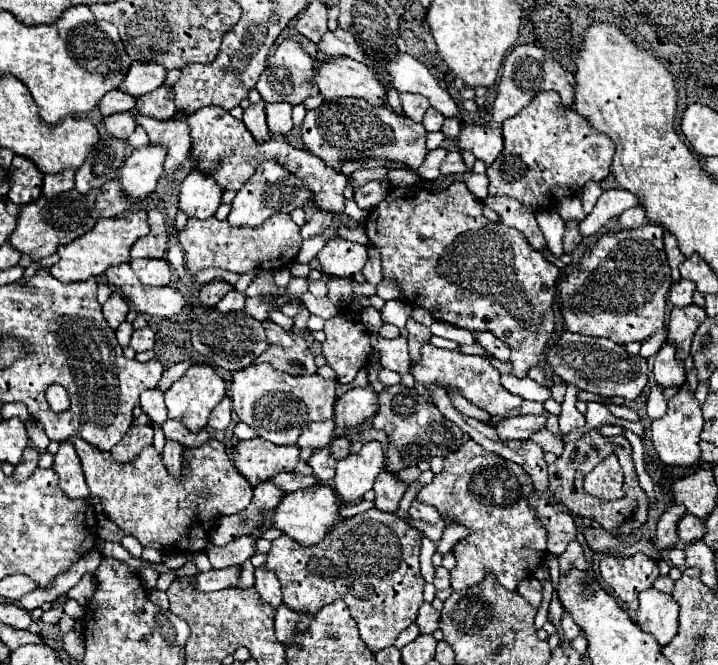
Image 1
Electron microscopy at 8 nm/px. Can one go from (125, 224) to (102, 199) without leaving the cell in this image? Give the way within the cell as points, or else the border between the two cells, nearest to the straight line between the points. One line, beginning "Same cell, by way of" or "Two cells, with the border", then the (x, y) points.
Two cells, with the border (68, 243), (90, 231), (98, 222), (98, 219), (117, 217), (119, 214), (132, 211), (134, 208)

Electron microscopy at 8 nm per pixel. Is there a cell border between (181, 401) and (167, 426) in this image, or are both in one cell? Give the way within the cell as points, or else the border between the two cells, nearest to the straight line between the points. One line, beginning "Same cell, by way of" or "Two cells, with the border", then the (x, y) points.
Two cells, with the border (169, 418), (178, 420), (192, 433), (199, 433), (202, 429), (207, 428)

